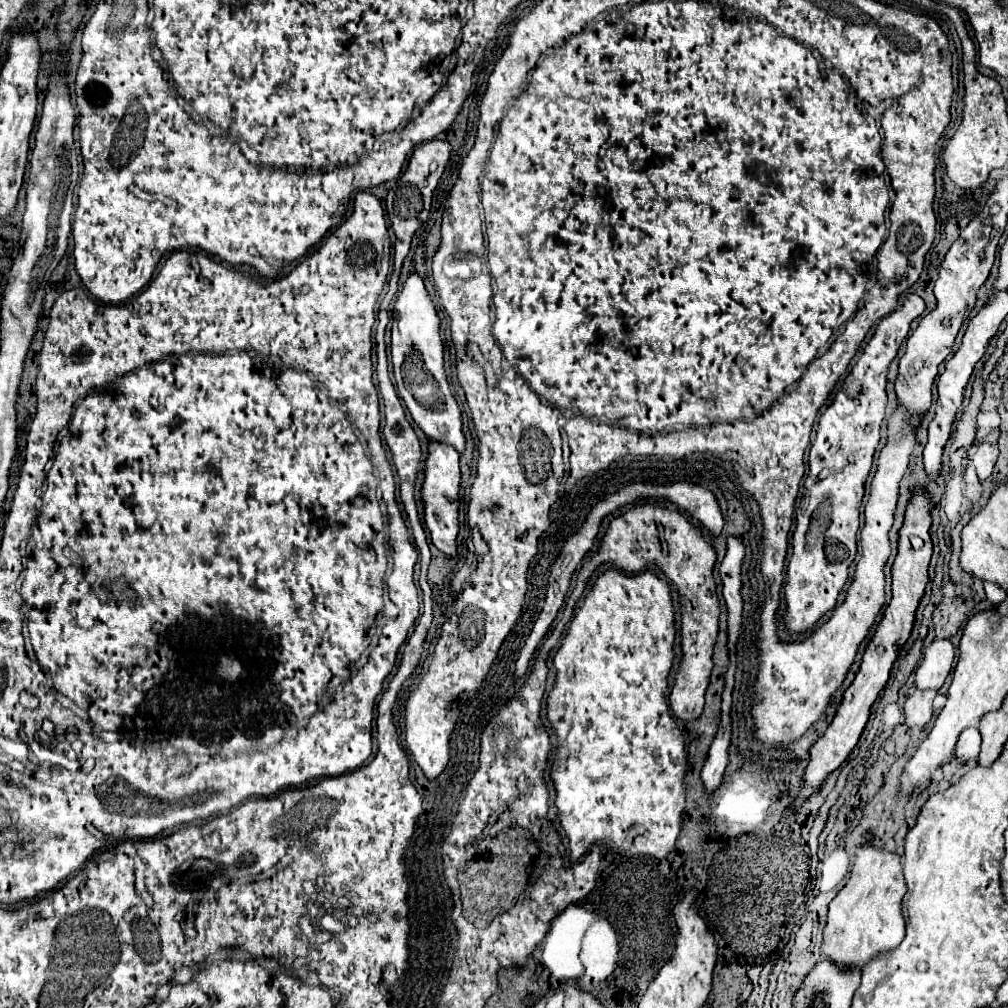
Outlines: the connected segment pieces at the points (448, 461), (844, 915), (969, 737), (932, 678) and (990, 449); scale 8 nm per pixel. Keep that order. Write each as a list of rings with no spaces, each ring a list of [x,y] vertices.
[[[428,442],[428,458],[424,462],[424,482],[422,482],[422,504],[424,504],[424,524],[430,530],[434,546],[448,554],[456,554],[458,536],[458,488],[460,488],[460,466],[458,450],[442,446],[442,442]]]
[[[860,846],[846,886],[830,902],[824,942],[820,946],[822,958],[830,958],[836,966],[854,966],[862,970],[862,966],[878,954],[896,948],[904,938],[904,916],[900,908],[904,894],[902,858],[874,846]]]
[[[966,728],[962,734],[960,734],[960,740],[956,744],[956,758],[958,760],[976,760],[978,754],[980,754],[980,730],[978,728]]]
[[[950,638],[934,640],[924,648],[924,658],[916,668],[916,686],[918,688],[940,688],[950,674],[954,664],[954,646]]]
[[[982,442],[982,444],[976,448],[976,452],[974,452],[974,456],[972,456],[972,464],[974,464],[976,472],[978,472],[980,482],[984,482],[984,480],[992,474],[994,464],[996,464],[996,458],[998,458],[998,448],[996,448],[996,446],[992,446],[992,444],[988,444],[988,442]]]

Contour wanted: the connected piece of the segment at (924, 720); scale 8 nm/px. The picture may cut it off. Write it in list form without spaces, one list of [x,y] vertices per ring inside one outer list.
[[[914,690],[906,704],[904,704],[904,714],[906,714],[906,724],[910,728],[914,726],[926,726],[932,718],[932,700],[938,692],[936,690]]]

